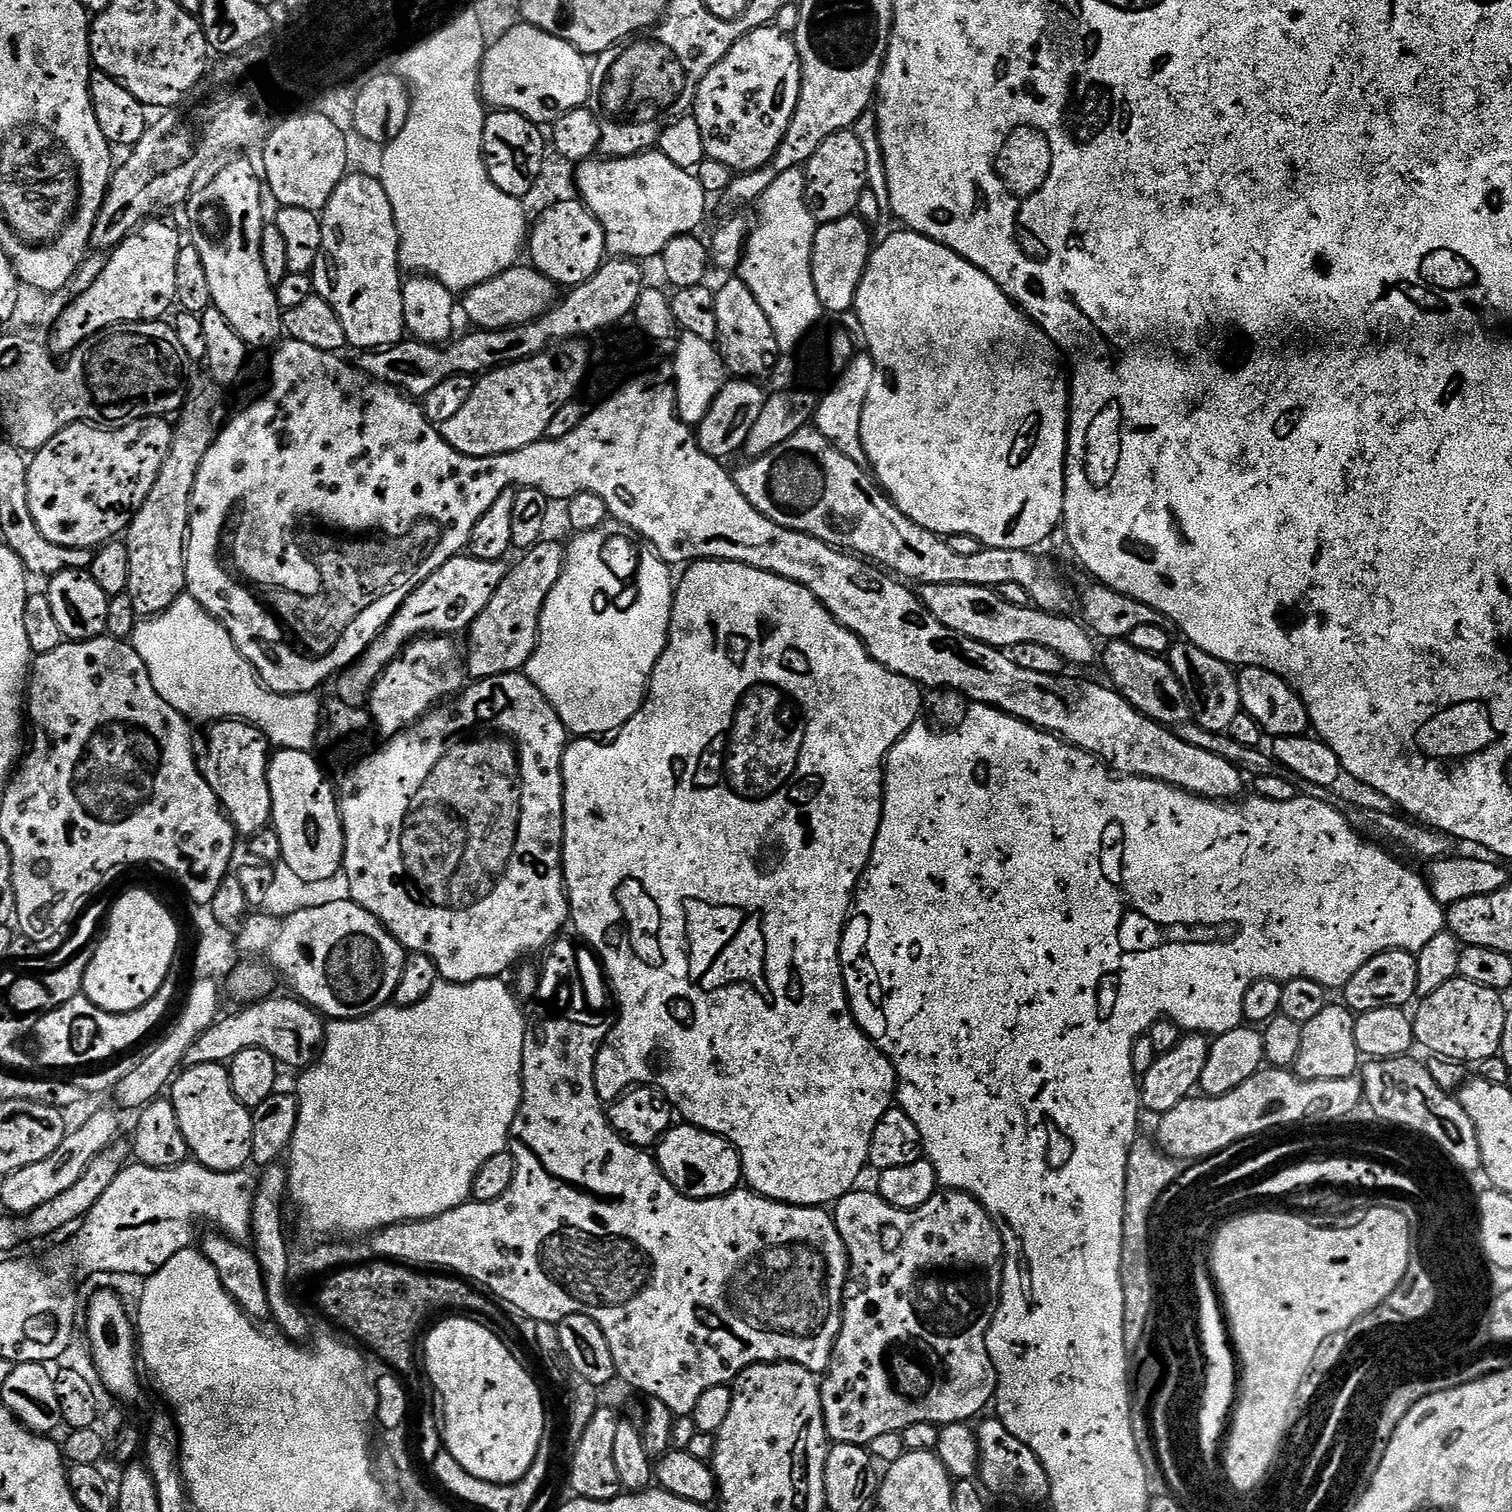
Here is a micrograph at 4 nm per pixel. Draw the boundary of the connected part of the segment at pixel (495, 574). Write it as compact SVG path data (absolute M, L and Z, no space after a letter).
M461 554L450 558L430 578L421 582L408 595L401 606L385 624L383 631L372 641L355 663L345 671L340 680L338 696L350 705L357 703L359 696L367 697L376 679L385 668L404 651L413 640L425 634L456 634L463 633L472 627L472 623L486 610L486 602L494 596L494 590L502 586L502 578L506 578L510 564L507 559L483 560L471 554Z

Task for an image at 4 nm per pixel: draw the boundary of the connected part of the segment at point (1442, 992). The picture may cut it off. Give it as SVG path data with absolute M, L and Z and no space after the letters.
M1463 978L1446 982L1446 986L1419 1001L1420 1009L1414 1012L1412 1022L1416 1044L1424 1047L1425 1053L1468 1066L1475 1066L1497 1055L1502 1042L1502 1026L1506 1026L1504 999L1501 993L1493 988L1478 986L1478 982Z

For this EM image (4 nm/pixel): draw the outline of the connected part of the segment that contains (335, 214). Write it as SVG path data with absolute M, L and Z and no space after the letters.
M349 174L330 194L323 212L319 213L322 226L322 250L310 273L315 295L321 296L339 314L342 330L346 330L348 344L356 350L391 348L405 339L406 329L402 314L402 237L398 234L396 212L390 206L388 189L374 176Z

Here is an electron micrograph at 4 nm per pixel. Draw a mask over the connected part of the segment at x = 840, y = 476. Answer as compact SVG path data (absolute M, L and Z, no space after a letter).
M805 426L799 428L796 433L790 438L786 438L786 442L782 442L778 446L774 446L768 452L762 453L760 456L749 459L749 464L744 464L740 469L735 469L734 479L738 490L742 490L744 497L750 502L750 506L754 506L766 518L770 518L770 522L778 522L778 526L782 526L786 530L794 530L802 534L810 534L814 538L818 538L822 542L831 544L833 548L841 549L849 554L855 554L873 565L879 566L881 569L887 570L889 573L895 574L897 577L903 578L905 581L913 582L915 585L922 584L938 584L940 586L952 586L958 584L960 586L982 586L983 588L991 588L995 590L1000 584L1006 582L1014 582L1018 586L1022 586L1022 590L1026 590L1029 601L1035 607L1041 608L1043 612L1051 612L1053 614L1064 614L1068 609L1068 584L1060 577L1060 572L1048 560L1043 560L1042 557L1036 556L1035 551L1029 550L1002 550L1001 548L985 548L981 547L978 554L954 554L954 550L950 550L947 539L938 534L934 534L930 530L926 530L922 526L918 526L918 522L910 522L910 518L906 518L906 514L902 514L902 510L898 510L898 506L892 504L892 499L884 495L883 488L876 483L875 479L862 466L858 466L854 462L850 462L850 458L846 458L846 454L842 454L842 450L838 450L833 446L828 439L821 434L815 426Z

